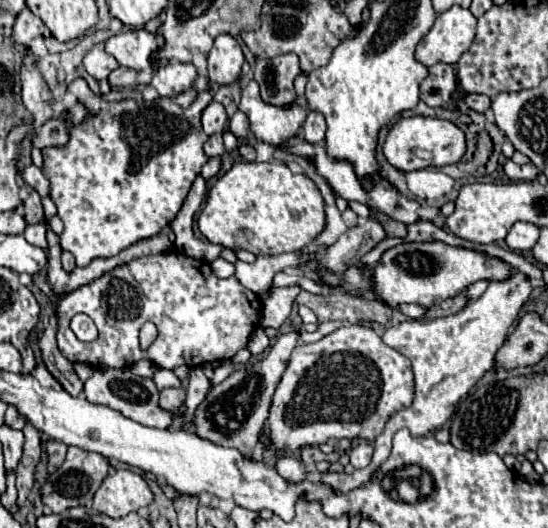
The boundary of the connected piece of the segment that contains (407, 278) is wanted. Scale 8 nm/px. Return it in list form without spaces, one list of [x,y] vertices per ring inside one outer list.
[[[402,242],[394,248],[388,248],[380,262],[372,268],[372,292],[384,300],[388,306],[400,304],[418,304],[424,308],[436,306],[442,300],[458,294],[464,286],[474,284],[476,280],[504,280],[508,276],[508,266],[502,260],[492,260],[492,266],[486,268],[484,254],[464,248],[454,248],[444,242]]]

